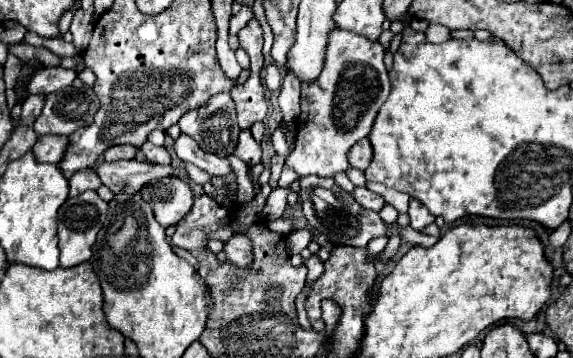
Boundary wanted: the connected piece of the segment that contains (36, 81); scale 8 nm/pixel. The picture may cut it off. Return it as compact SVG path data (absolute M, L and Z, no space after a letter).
M62 66L58 68L38 68L32 74L32 80L28 82L28 94L50 94L58 92L66 86L70 86L76 78L74 70L66 70Z

